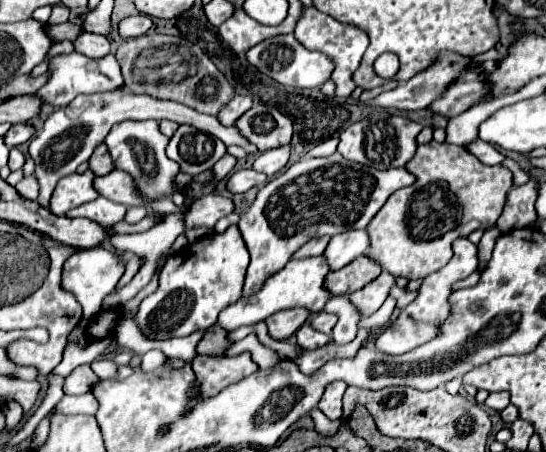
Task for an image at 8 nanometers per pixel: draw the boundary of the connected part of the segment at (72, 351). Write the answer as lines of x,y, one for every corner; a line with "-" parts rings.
104,341
90,345
90,349
80,347
78,343
72,343
72,345
68,343
64,349
64,357
62,357
60,365
54,369
54,373
60,377
68,377
76,367
80,367
84,363
92,363
100,355
102,349
104,349

